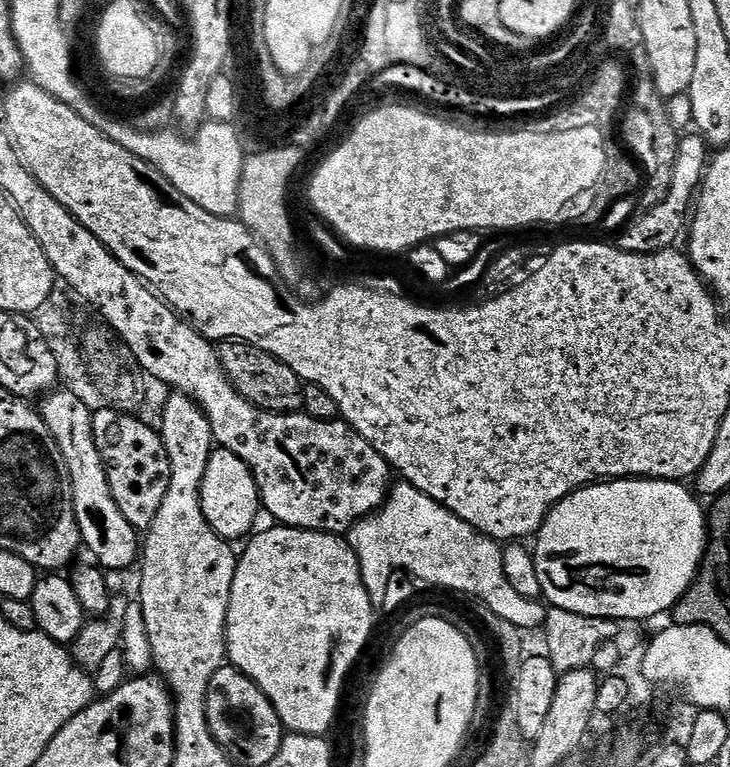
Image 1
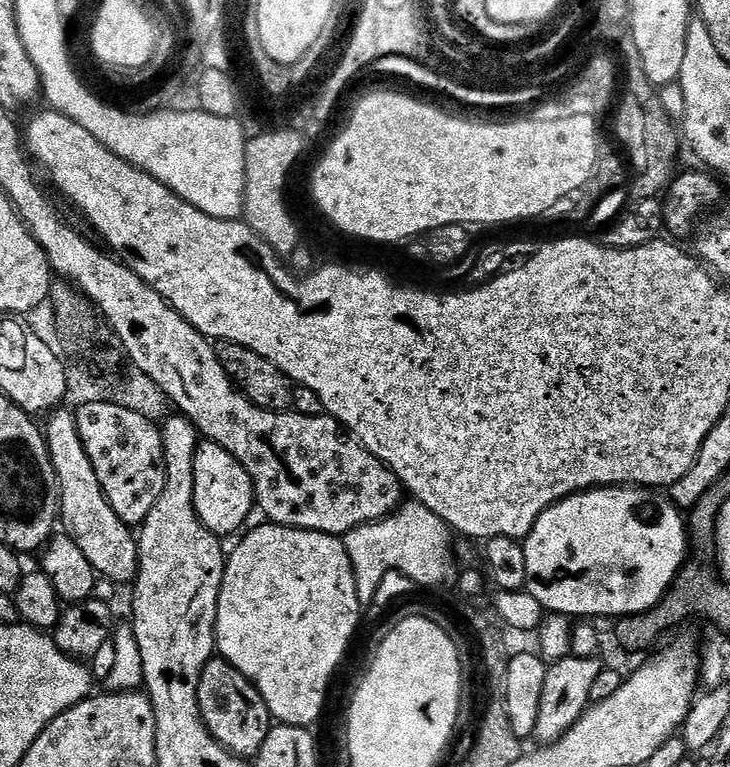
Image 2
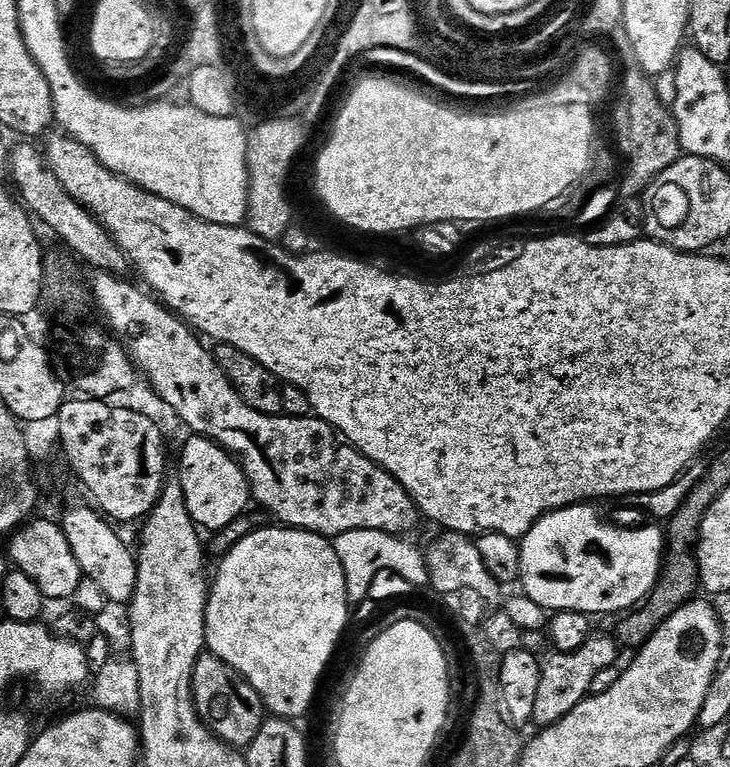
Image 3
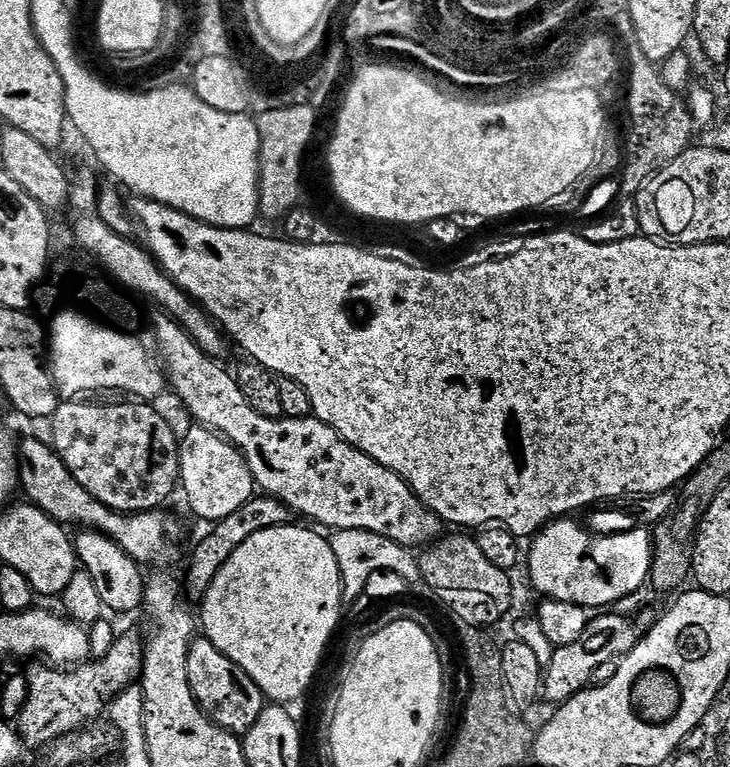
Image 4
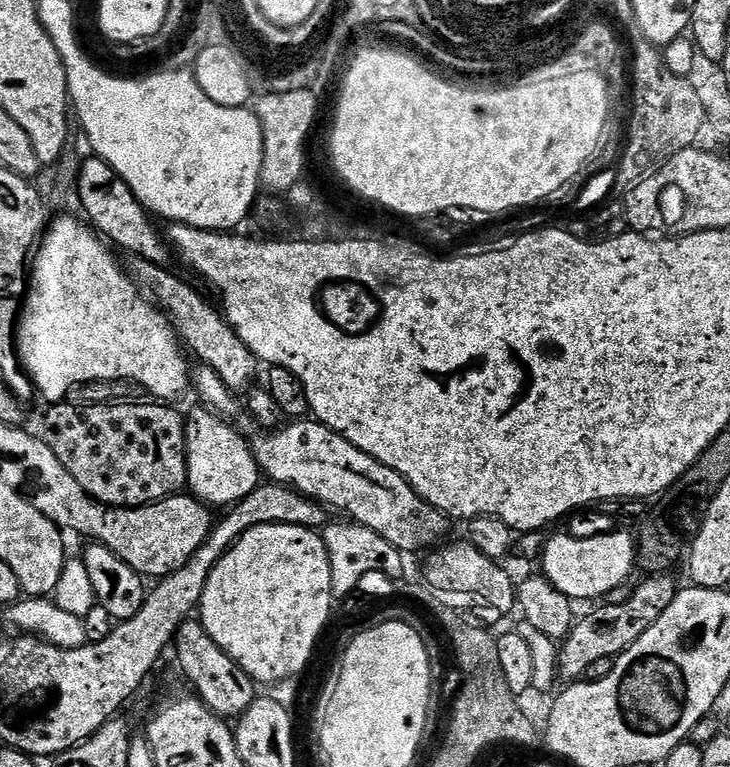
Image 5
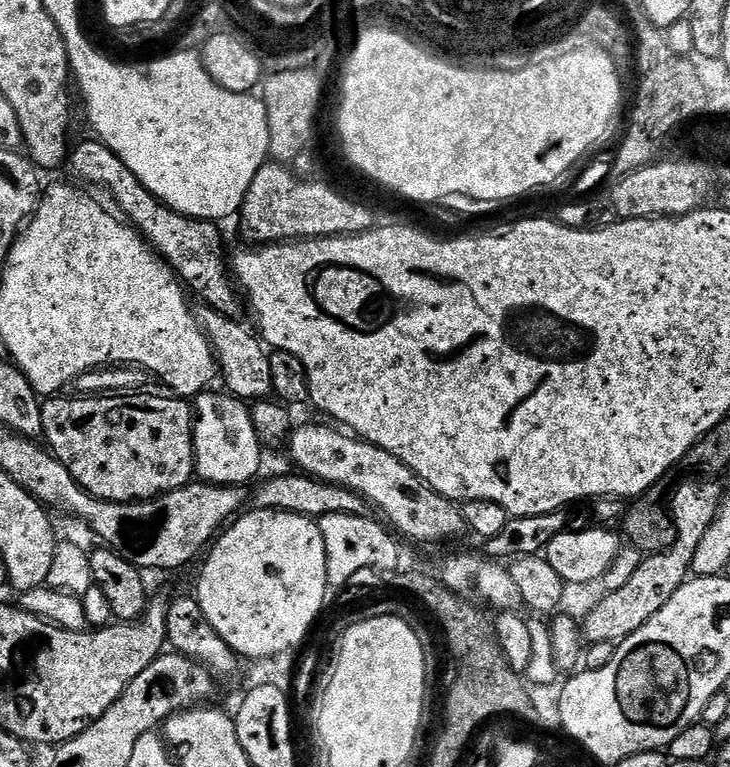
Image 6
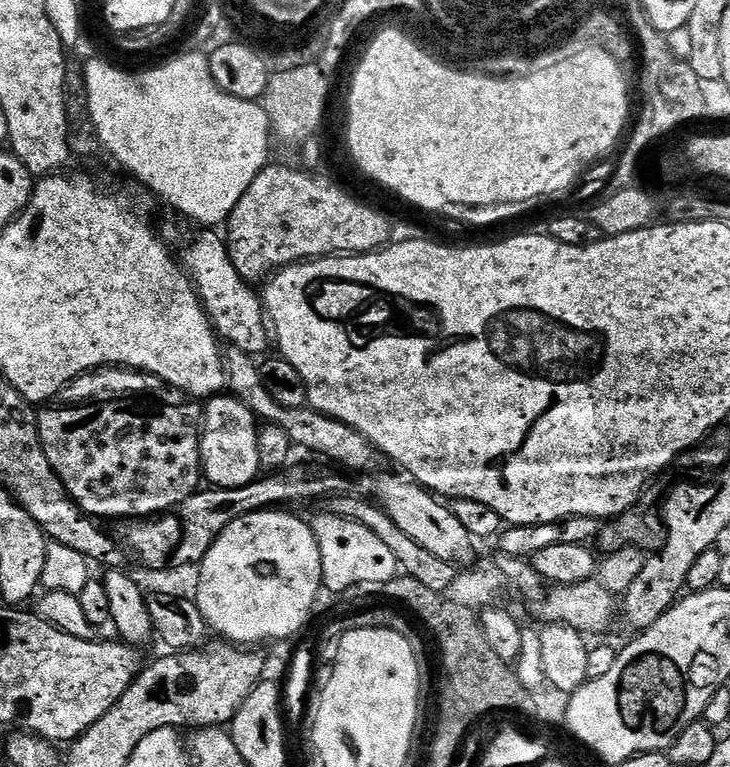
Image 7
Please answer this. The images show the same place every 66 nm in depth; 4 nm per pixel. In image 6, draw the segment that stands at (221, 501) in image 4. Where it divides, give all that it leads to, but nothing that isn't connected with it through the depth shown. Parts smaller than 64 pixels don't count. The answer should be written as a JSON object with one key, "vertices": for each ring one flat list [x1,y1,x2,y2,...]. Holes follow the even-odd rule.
{"vertices":[[205,390,194,400,192,445,196,451,195,475,201,481,217,486,247,485,247,480,257,479,262,461,262,443,251,421,249,405,231,394,212,391]]}

